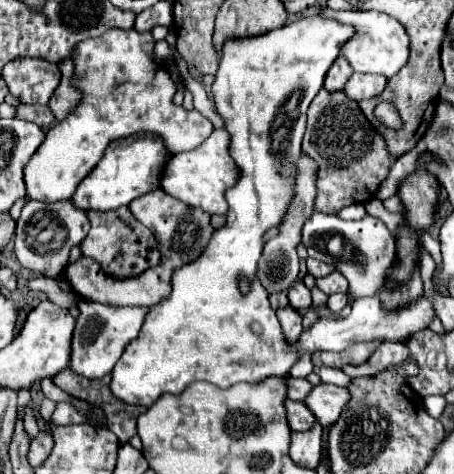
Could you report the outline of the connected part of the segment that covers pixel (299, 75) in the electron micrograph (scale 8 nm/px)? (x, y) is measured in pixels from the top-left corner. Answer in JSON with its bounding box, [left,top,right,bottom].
[109,16,435,408]

